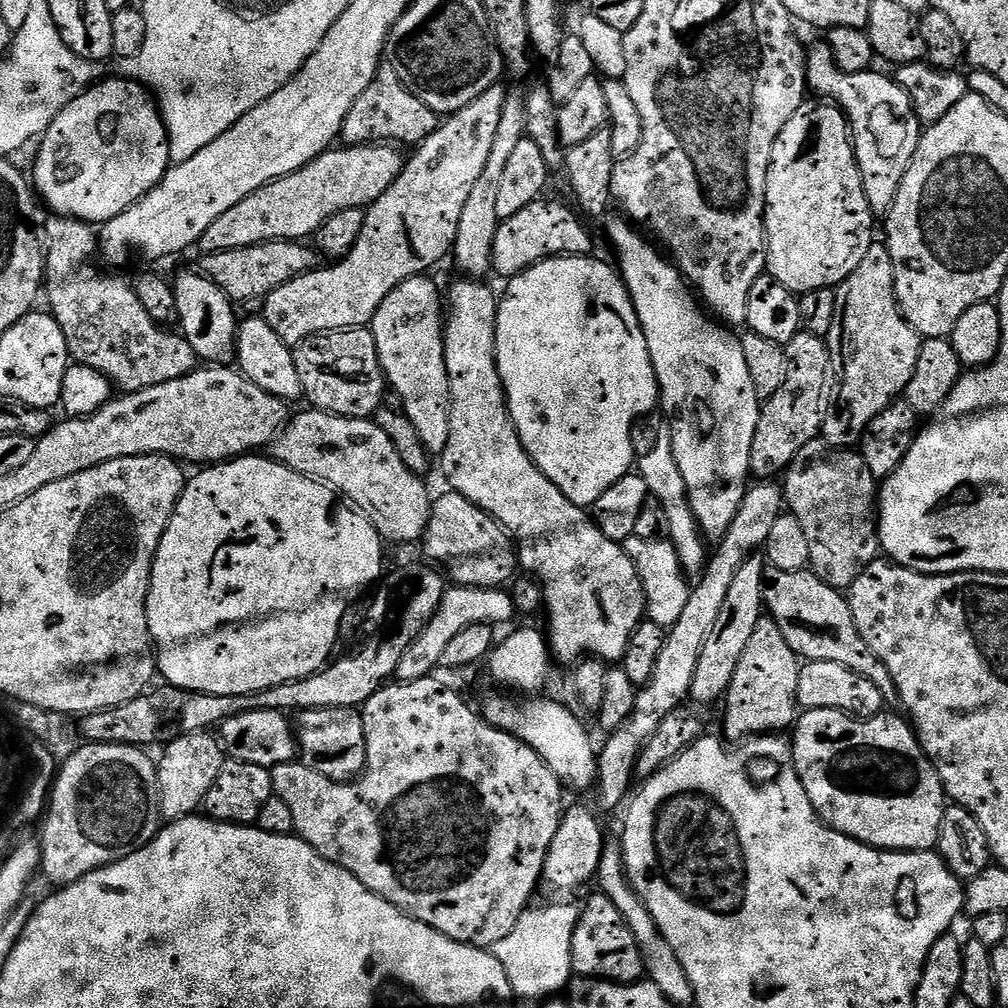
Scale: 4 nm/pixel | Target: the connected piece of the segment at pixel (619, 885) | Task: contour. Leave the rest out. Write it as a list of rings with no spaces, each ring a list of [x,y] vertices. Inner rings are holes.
[[[605,843],[595,879],[600,880],[599,891],[602,895],[610,898],[610,902],[614,902],[614,906],[618,906],[618,914],[622,914],[622,918],[626,918],[626,926],[630,926],[630,934],[634,934],[634,942],[638,942],[638,950],[642,954],[644,976],[651,984],[658,986],[658,990],[662,990],[662,994],[666,994],[666,998],[670,998],[670,1002],[674,1002],[678,1006],[691,1005],[695,1001],[696,995],[692,989],[690,978],[686,978],[686,970],[682,966],[682,962],[678,962],[678,954],[674,954],[670,942],[666,942],[662,930],[658,930],[658,922],[654,922],[654,914],[650,914],[650,910],[642,902],[640,895],[632,889],[632,884],[628,881],[628,874],[624,871],[624,850],[619,843]]]

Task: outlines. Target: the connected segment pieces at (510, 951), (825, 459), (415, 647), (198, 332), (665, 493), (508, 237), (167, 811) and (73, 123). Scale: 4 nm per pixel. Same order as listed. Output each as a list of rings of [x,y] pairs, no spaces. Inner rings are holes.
[[[548,904],[545,908],[536,908],[530,906],[522,914],[518,926],[502,938],[502,942],[492,945],[490,951],[498,962],[502,962],[502,970],[506,970],[508,981],[512,987],[512,995],[517,1001],[525,1000],[532,1004],[535,1000],[541,1002],[563,993],[567,989],[570,981],[573,979],[572,970],[572,943],[574,942],[574,930],[576,923],[580,918],[580,908],[572,904]]]
[[[813,442],[798,450],[794,462],[782,476],[786,508],[802,522],[806,542],[810,545],[810,571],[832,588],[846,590],[881,555],[878,523],[878,481],[870,474],[870,466],[859,451],[831,448],[823,442]]]
[[[465,584],[449,587],[444,593],[434,618],[426,626],[426,630],[422,630],[422,634],[413,642],[410,650],[402,654],[402,662],[398,666],[395,679],[397,681],[417,680],[433,675],[437,671],[435,668],[441,667],[446,646],[450,646],[450,641],[461,630],[466,630],[466,626],[475,624],[499,626],[499,624],[510,623],[512,616],[516,615],[517,610],[512,601],[512,593],[504,588],[475,588]]]
[[[199,271],[184,272],[174,280],[176,305],[178,306],[178,328],[194,354],[205,365],[228,366],[236,359],[236,329],[238,315],[234,301],[207,276]]]
[[[661,426],[656,432],[656,441],[648,453],[641,455],[638,460],[638,474],[646,482],[648,495],[651,499],[662,502],[666,510],[666,518],[670,522],[668,539],[671,540],[674,550],[680,559],[680,565],[685,573],[703,573],[704,565],[708,562],[709,549],[704,549],[706,537],[700,531],[698,522],[694,518],[691,506],[688,505],[688,491],[686,482],[682,478],[682,470],[678,470],[678,462],[674,458],[674,446],[672,445],[672,430],[667,426]]]
[[[548,199],[530,202],[530,206],[514,214],[514,218],[500,221],[498,234],[494,234],[492,255],[492,272],[495,275],[510,281],[543,260],[553,260],[556,256],[586,256],[593,251],[592,236],[583,224],[585,221],[571,207],[568,209],[566,205]]]
[[[211,731],[195,732],[171,740],[163,749],[164,757],[159,757],[160,770],[160,815],[165,821],[181,820],[184,816],[191,816],[203,805],[206,794],[210,794],[210,786],[218,779],[218,774],[224,766],[226,753],[217,737]]]
[[[101,79],[88,91],[74,98],[74,102],[70,102],[70,106],[66,106],[66,110],[54,118],[39,141],[36,169],[30,172],[30,176],[37,197],[43,207],[45,204],[49,208],[49,213],[71,216],[85,224],[102,226],[110,218],[118,218],[118,214],[134,206],[134,202],[142,199],[168,173],[168,131],[152,93],[136,80],[115,79]]]

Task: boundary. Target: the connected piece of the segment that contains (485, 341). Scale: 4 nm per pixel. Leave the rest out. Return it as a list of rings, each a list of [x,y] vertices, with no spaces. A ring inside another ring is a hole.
[[[460,278],[460,281],[453,286],[449,292],[446,292],[446,323],[444,325],[444,353],[446,354],[446,374],[450,378],[450,398],[452,405],[450,406],[450,442],[446,442],[446,450],[439,457],[438,464],[444,467],[444,476],[448,479],[447,487],[451,491],[462,494],[470,502],[477,504],[483,512],[495,518],[499,524],[504,527],[505,532],[512,537],[515,547],[518,549],[518,564],[521,569],[524,568],[529,577],[539,580],[540,585],[544,588],[544,608],[548,612],[548,628],[546,627],[546,639],[550,645],[550,652],[553,657],[556,656],[562,663],[572,666],[581,658],[592,657],[605,662],[623,661],[626,650],[630,646],[630,638],[634,634],[634,630],[643,624],[646,619],[646,594],[644,593],[644,583],[638,574],[638,570],[634,566],[634,562],[626,554],[623,544],[616,544],[610,538],[606,538],[606,534],[602,534],[602,530],[598,530],[598,526],[592,521],[591,515],[585,509],[579,508],[574,502],[570,502],[570,498],[566,498],[566,494],[562,494],[562,490],[558,490],[558,486],[554,486],[554,482],[550,482],[550,478],[546,478],[546,474],[542,474],[542,470],[538,470],[536,463],[530,458],[530,454],[522,446],[522,442],[518,438],[518,430],[514,426],[514,422],[510,418],[510,410],[508,409],[508,399],[504,393],[502,386],[502,378],[498,374],[498,366],[496,365],[496,310],[498,307],[498,296],[491,292],[490,289],[476,278]]]

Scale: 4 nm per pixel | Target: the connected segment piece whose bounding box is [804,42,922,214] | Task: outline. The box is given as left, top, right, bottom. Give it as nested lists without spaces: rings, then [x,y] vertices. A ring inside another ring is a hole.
[[[827,42],[820,44],[808,44],[804,58],[806,66],[807,87],[817,92],[817,97],[831,102],[844,112],[848,120],[848,127],[852,134],[852,148],[856,152],[858,170],[862,178],[862,186],[866,190],[866,202],[870,202],[870,210],[873,214],[886,214],[892,209],[894,198],[898,194],[898,186],[902,186],[902,178],[914,158],[914,150],[918,150],[918,142],[922,135],[922,125],[916,116],[914,106],[910,102],[910,94],[902,90],[902,86],[896,83],[891,75],[883,76],[877,70],[859,72],[858,74],[846,74],[834,62],[834,54]]]

